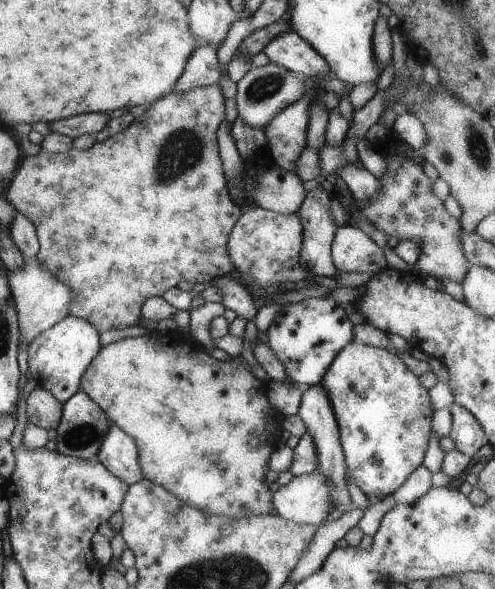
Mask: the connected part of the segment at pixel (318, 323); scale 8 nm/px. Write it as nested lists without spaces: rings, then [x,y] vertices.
[[[304,298],[286,304],[267,328],[266,342],[290,380],[307,387],[320,384],[326,368],[345,343],[352,341],[352,326],[330,298]]]

